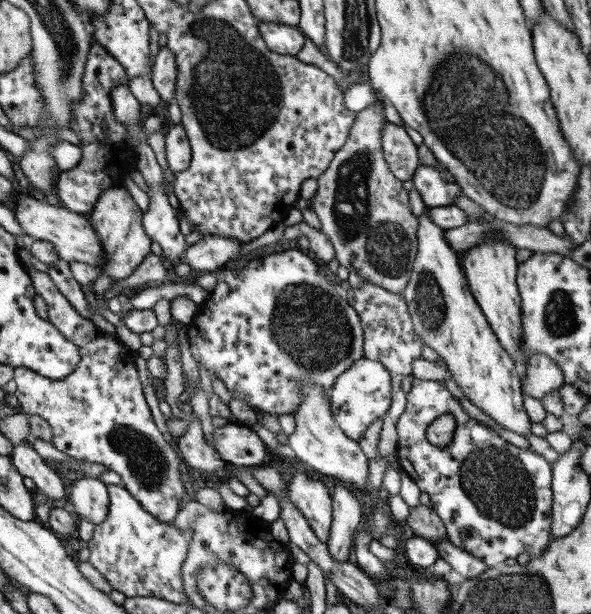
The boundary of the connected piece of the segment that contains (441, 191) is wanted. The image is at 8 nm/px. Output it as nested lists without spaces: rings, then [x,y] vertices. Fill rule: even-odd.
[[[420,165],[412,181],[423,201],[431,208],[450,206],[455,201],[455,197],[464,195],[457,182],[443,181],[442,168]]]

